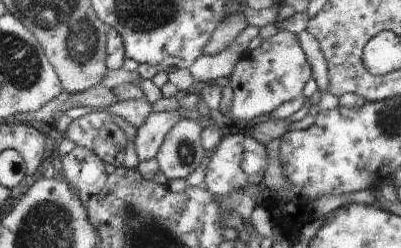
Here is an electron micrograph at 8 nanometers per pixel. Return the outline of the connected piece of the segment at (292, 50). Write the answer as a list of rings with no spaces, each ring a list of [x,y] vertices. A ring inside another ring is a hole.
[[[279,29],[257,49],[246,50],[237,60],[234,70],[225,81],[233,90],[230,113],[234,122],[245,124],[253,118],[270,114],[272,110],[276,110],[278,106],[290,100],[302,98],[304,84],[312,76],[314,76],[313,63],[304,54],[297,35]]]

